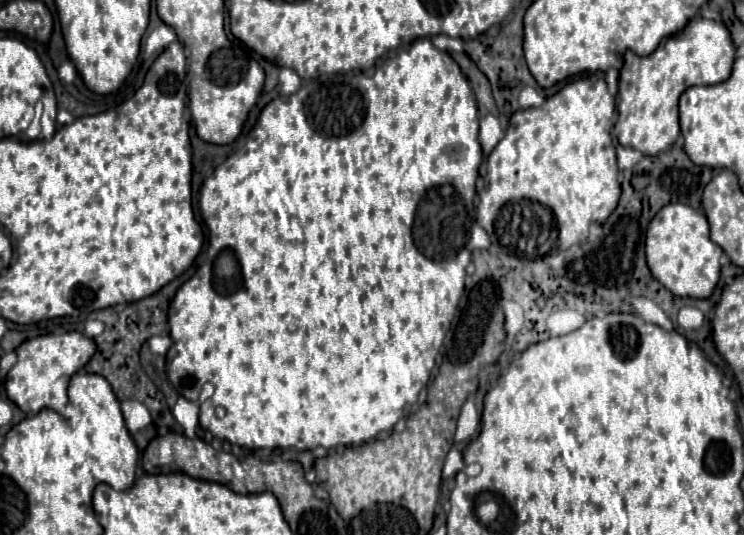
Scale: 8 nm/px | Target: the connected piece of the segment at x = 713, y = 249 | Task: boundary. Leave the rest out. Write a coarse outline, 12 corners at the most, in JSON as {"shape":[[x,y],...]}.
{"shape":[[686,204],[646,228],[646,260],[674,296],[708,298],[722,248]]}

